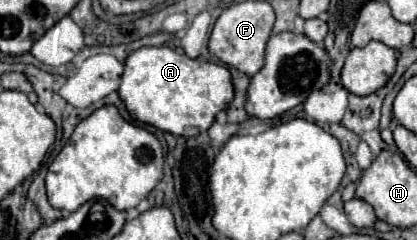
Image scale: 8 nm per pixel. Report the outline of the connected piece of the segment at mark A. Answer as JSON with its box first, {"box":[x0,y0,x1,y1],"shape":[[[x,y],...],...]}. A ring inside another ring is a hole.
{"box":[119,46,233,136],"shape":[[[145,46],[127,56],[125,72],[119,86],[119,98],[123,100],[131,118],[141,124],[155,126],[173,136],[197,136],[215,122],[215,114],[219,110],[227,108],[233,98],[233,84],[229,70],[221,64],[199,64],[197,60],[187,58],[181,50],[173,50],[169,46]]]}

